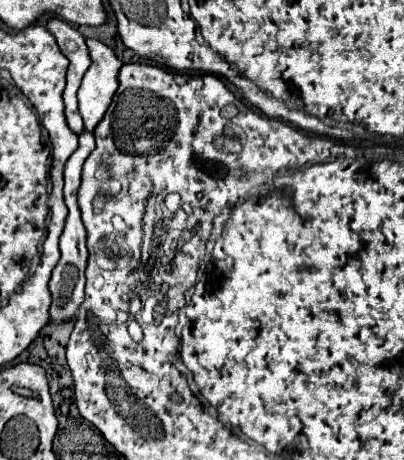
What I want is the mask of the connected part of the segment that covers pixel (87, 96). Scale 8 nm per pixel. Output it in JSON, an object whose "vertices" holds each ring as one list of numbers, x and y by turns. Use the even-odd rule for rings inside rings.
{"vertices":[[86,40,90,48,92,64,82,78,78,100,80,100,80,114,84,118,84,126,88,132,94,132,98,122,104,118,108,104,118,88,118,70,122,62,116,58,112,48,98,40]]}

